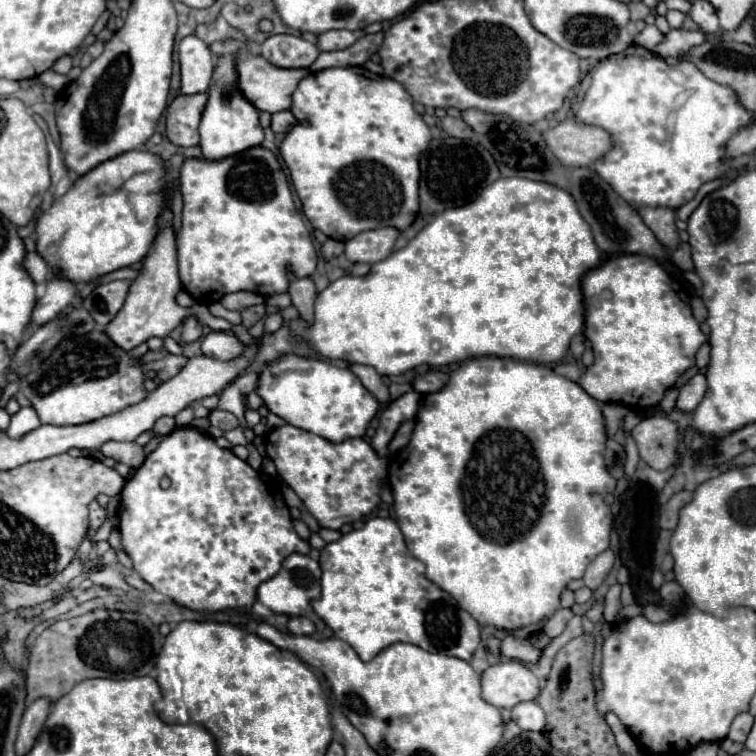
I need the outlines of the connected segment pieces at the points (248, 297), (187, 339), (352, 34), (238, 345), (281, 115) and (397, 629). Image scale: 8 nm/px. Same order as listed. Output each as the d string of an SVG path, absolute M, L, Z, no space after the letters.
M239 291L239 293L225 295L225 297L221 299L221 305L223 305L225 309L231 309L231 311L243 311L243 309L247 309L247 307L251 307L251 305L259 305L259 303L263 303L263 301L265 301L265 299L263 299L261 295L257 295L257 293Z
M193 317L185 319L183 329L181 329L181 341L183 343L193 343L193 341L199 341L201 337L203 337L203 327L199 325L199 321L193 319Z
M349 29L327 31L327 33L319 35L317 47L319 47L321 51L339 51L339 49L347 49L347 47L351 47L357 39L361 39L363 35L365 35L363 29L357 29L357 31L349 31Z
M209 333L201 341L201 349L207 357L219 359L219 361L233 361L241 357L245 351L245 345L231 333Z
M279 111L271 119L271 129L275 133L289 133L295 123L297 123L297 119L295 119L295 115L291 111Z
M371 517L365 521L361 529L349 531L341 535L341 539L327 543L325 549L321 551L319 565L323 571L321 597L319 601L313 601L311 607L325 621L325 625L335 633L335 637L341 637L343 641L347 641L363 661L371 661L381 649L399 641L417 645L431 653L439 653L439 649L427 637L425 611L431 601L445 599L445 601L451 601L453 607L455 607L455 601L449 593L445 593L425 577L425 565L409 553L403 533L393 519Z

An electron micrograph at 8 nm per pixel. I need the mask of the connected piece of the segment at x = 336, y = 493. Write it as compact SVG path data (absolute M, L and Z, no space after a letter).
M285 423L265 435L265 451L275 463L279 479L297 493L305 509L325 529L339 531L343 525L367 517L381 503L379 483L387 475L389 461L387 457L379 457L365 439L357 437L331 443L315 433Z

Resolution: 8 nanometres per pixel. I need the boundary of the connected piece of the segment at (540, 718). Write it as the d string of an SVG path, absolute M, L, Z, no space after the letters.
M535 701L517 703L511 709L511 719L523 731L543 731L543 727L545 727L545 713L543 713L543 709Z

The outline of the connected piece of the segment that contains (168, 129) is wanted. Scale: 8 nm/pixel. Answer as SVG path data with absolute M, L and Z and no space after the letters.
M177 95L175 101L167 107L165 133L173 145L193 147L199 145L199 121L205 107L207 95Z

